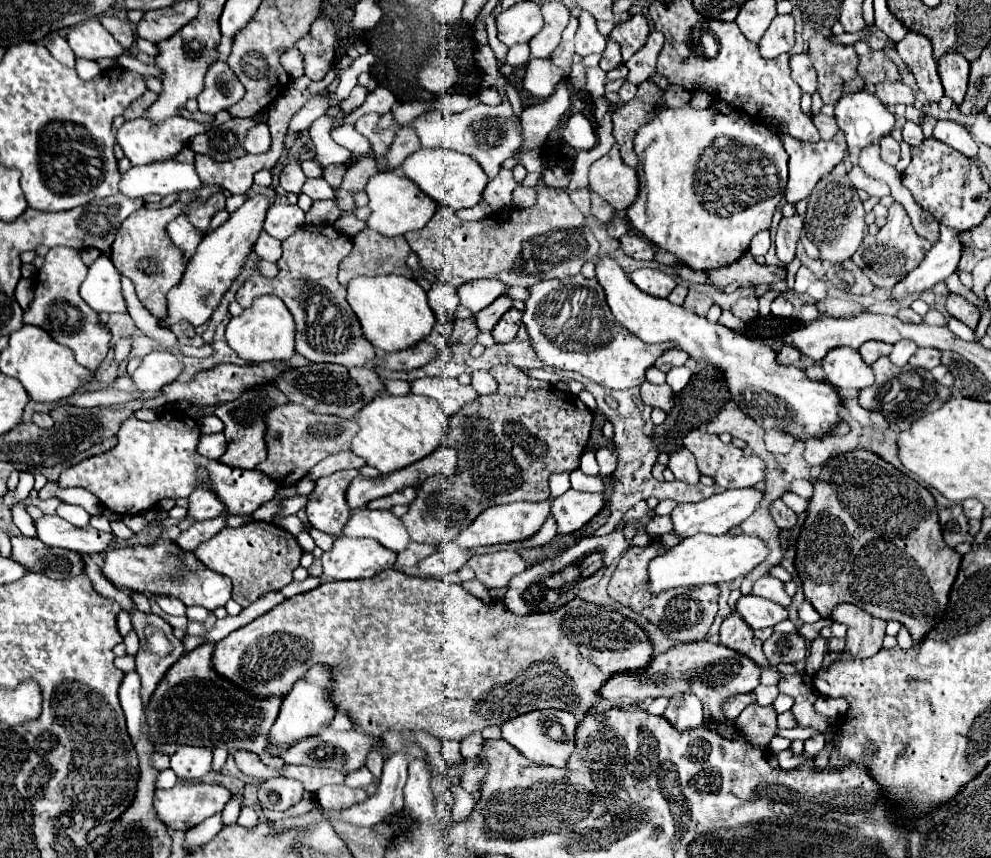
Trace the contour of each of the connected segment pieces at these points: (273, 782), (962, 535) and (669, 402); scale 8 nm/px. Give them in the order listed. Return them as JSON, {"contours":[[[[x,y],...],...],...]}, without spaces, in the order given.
{"contours":[[[[271,777],[257,789],[259,803],[271,811],[285,811],[295,805],[303,795],[303,783],[289,777]]],[[[961,505],[949,507],[939,511],[939,521],[943,527],[943,539],[949,547],[957,547],[963,541],[969,541],[969,525],[967,525],[967,517],[963,515]]],[[[643,383],[641,385],[641,397],[647,405],[663,409],[665,413],[669,409],[673,409],[673,391],[669,389],[669,385],[653,385],[653,383]]]]}

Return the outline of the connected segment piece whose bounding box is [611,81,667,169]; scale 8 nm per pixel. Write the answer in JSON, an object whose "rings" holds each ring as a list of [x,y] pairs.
{"rings":[[[643,81],[635,99],[629,101],[629,105],[621,105],[617,111],[613,111],[613,135],[619,143],[621,159],[625,161],[625,165],[637,169],[639,159],[633,151],[633,137],[637,129],[645,125],[645,121],[655,117],[665,107],[667,103],[663,99],[663,89],[659,89],[653,81]]]}

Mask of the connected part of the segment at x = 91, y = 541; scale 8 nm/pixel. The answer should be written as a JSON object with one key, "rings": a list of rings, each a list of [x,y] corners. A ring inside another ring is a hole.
{"rings":[[[43,515],[33,523],[37,527],[37,537],[49,547],[61,547],[91,555],[91,553],[103,553],[105,549],[109,549],[113,541],[111,533],[97,531],[91,525],[87,525],[85,529],[73,527],[59,515]]]}

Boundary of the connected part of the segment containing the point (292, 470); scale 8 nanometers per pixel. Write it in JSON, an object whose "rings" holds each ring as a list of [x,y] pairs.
{"rings":[[[289,403],[275,407],[267,417],[267,427],[281,427],[281,433],[265,435],[267,441],[267,459],[259,463],[255,469],[269,475],[277,485],[295,485],[305,473],[317,465],[327,455],[347,451],[351,447],[353,435],[359,431],[355,421],[347,421],[335,415],[315,415],[309,413],[305,407]]]}

